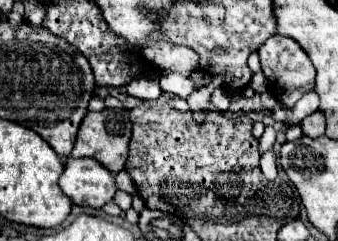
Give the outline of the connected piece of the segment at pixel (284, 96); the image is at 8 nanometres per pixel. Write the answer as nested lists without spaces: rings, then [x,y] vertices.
[[[274,33],[258,49],[258,55],[260,55],[260,63],[262,63],[262,73],[268,79],[268,89],[276,95],[276,99],[282,105],[292,107],[304,93],[308,93],[308,91],[314,89],[314,79],[316,79],[314,65],[310,63],[310,57],[302,51],[302,47],[294,39],[282,37],[282,35]]]

